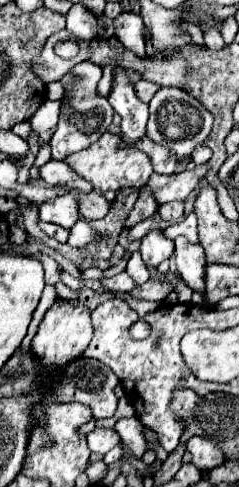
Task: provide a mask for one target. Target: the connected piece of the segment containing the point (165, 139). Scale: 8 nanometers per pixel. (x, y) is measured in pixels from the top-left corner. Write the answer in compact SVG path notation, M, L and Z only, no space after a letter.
M159 88L149 102L147 136L153 138L157 144L163 144L165 148L169 148L169 152L173 152L177 160L183 160L191 156L197 146L205 144L207 136L211 134L213 120L215 118L211 118L211 112L207 112L207 108L203 108L203 104L191 98L185 90Z

